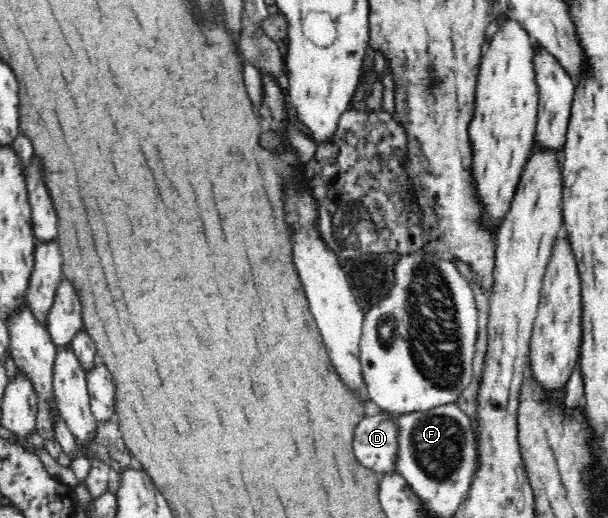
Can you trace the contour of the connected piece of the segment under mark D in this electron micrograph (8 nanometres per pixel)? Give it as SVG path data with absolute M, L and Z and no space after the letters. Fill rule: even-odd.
M380 411L376 416L364 418L354 434L354 452L358 460L380 474L396 473L400 427L396 414Z

